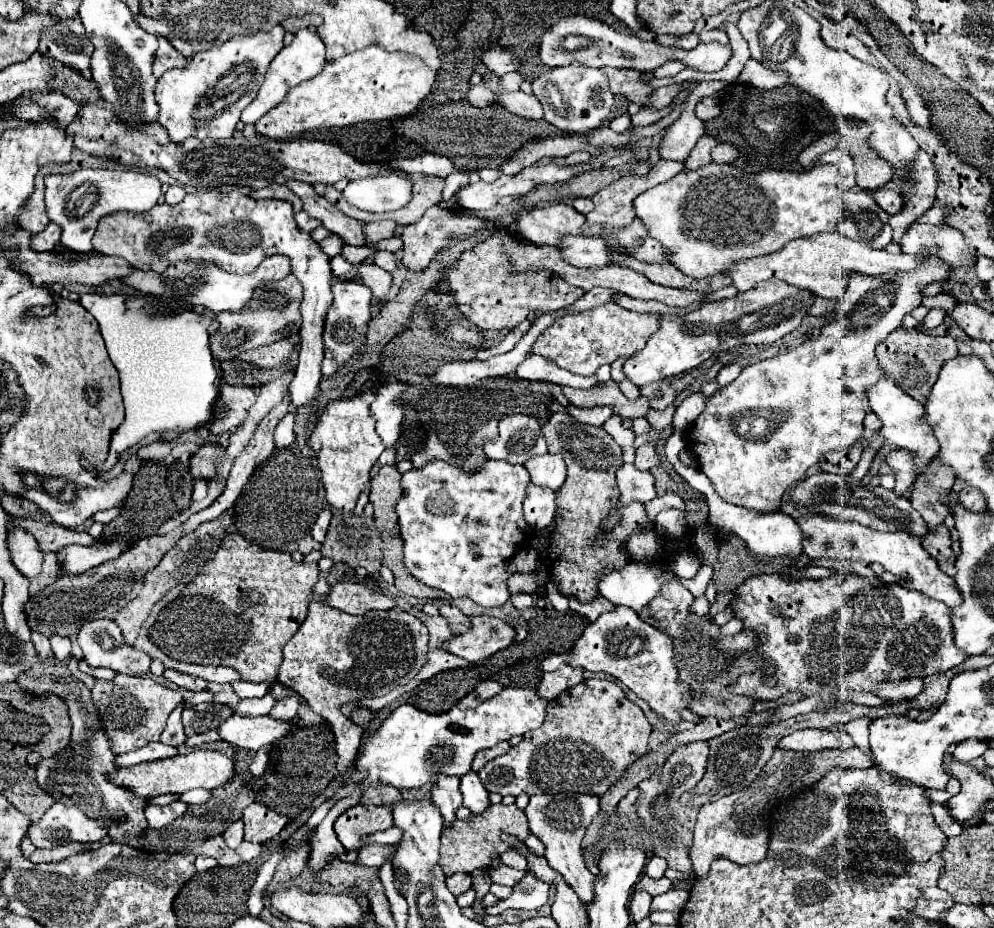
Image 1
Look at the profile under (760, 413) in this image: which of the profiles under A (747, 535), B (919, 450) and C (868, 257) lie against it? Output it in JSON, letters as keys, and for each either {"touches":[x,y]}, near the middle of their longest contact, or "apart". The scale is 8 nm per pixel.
{"A":{"touches":[730,501]},"B":{"touches":[867,394]},"C":{"touches":[885,275]}}

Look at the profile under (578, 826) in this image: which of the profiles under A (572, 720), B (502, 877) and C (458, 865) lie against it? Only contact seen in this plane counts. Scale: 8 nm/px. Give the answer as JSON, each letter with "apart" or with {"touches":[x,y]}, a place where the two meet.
{"A":{"touches":[566,792]},"B":"apart","C":{"touches":[527,821]}}

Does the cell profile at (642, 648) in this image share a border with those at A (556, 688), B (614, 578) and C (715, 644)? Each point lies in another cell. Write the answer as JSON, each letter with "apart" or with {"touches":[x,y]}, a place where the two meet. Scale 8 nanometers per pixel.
{"A":{"touches":[565,663]},"B":{"touches":[628,607]},"C":{"touches":[672,646]}}

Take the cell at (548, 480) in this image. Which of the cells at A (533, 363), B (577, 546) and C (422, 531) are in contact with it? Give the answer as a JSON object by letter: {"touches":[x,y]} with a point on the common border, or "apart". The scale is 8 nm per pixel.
{"A":"apart","B":{"touches":[565,465]},"C":{"touches":[528,472]}}

